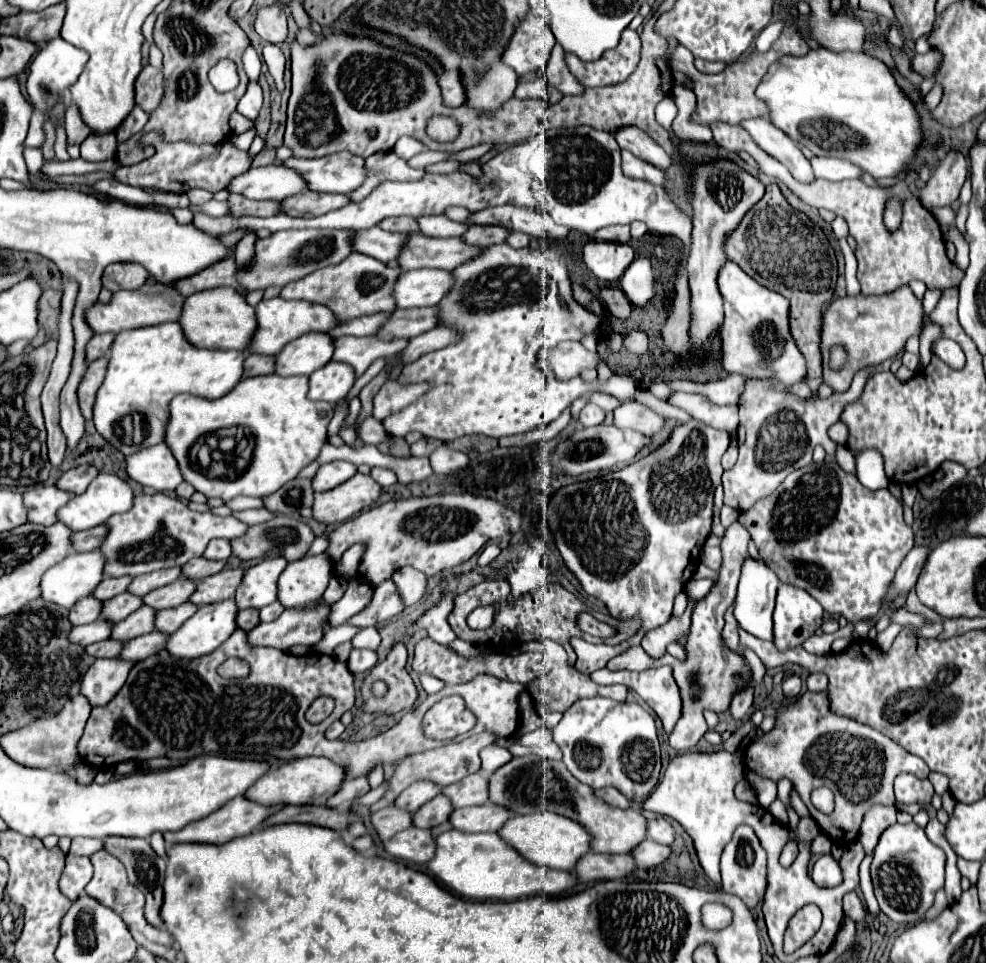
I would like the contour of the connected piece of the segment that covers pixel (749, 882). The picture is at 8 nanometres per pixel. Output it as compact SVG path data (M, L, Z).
M738 826L734 838L726 844L722 858L720 858L720 872L722 872L722 886L724 892L738 896L748 908L756 908L756 904L764 898L766 892L766 852L760 846L754 830L750 826Z

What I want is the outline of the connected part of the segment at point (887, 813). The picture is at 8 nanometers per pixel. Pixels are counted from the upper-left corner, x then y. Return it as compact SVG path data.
M876 804L864 814L864 822L862 822L858 840L862 842L866 854L870 854L876 848L880 834L892 824L896 824L896 808L894 806L884 806L884 804L878 806Z

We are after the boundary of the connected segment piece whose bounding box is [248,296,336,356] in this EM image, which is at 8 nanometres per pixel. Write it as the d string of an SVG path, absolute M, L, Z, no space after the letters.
M272 298L272 300L262 300L256 306L256 332L252 336L252 342L248 346L248 350L254 354L266 354L272 356L276 354L276 350L280 350L280 346L284 346L284 342L290 342L292 338L298 338L300 334L306 332L328 332L336 326L336 318L332 314L332 310L328 310L322 304L314 304L314 302L306 302L306 300L282 300Z

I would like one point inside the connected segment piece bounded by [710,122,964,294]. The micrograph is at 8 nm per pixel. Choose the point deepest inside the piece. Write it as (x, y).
(887, 260)

